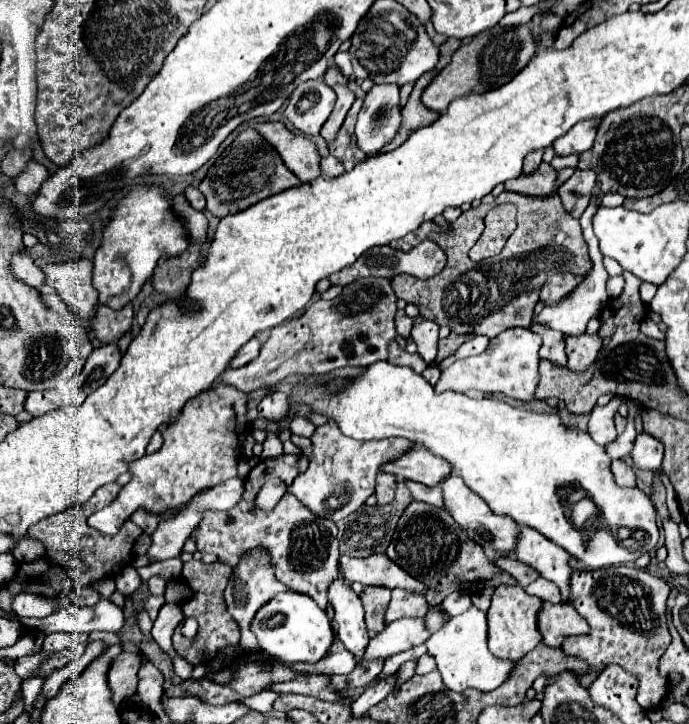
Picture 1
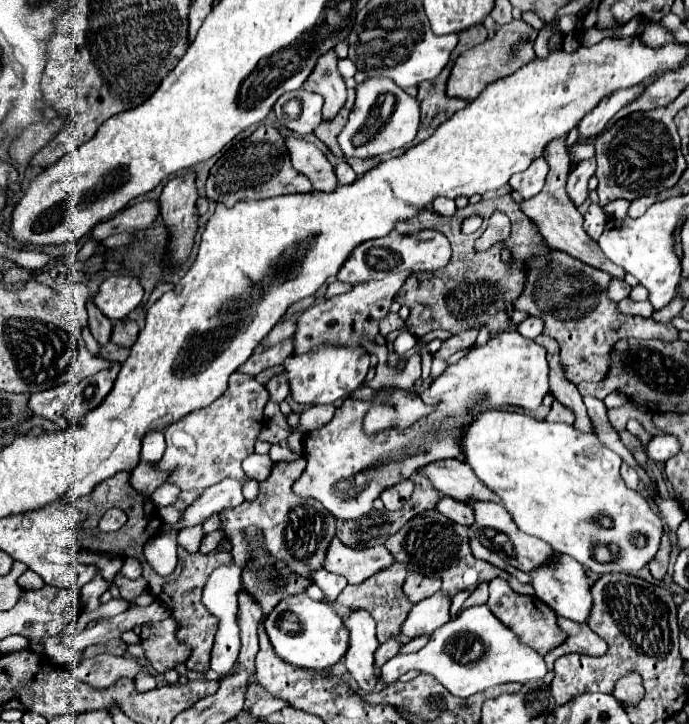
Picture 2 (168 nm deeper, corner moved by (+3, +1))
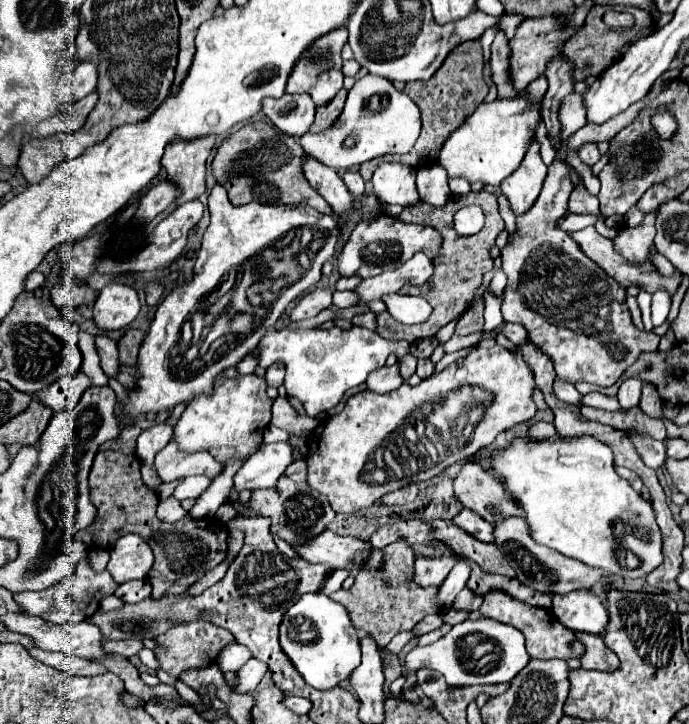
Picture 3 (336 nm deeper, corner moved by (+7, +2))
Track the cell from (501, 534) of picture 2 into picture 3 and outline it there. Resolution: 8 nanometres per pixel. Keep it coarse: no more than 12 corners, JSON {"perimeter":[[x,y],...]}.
{"perimeter":[[527,522],[493,524],[517,578],[545,594],[609,586],[589,568],[531,540]]}

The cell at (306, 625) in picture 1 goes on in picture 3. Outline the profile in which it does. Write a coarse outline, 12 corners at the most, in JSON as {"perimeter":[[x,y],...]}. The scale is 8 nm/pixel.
{"perimeter":[[317,592],[285,612],[279,644],[305,682],[337,686],[361,664],[341,604]]}

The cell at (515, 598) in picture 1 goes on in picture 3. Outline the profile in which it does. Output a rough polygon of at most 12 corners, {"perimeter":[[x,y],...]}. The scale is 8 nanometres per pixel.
{"perimeter":[[499,590],[479,612],[519,628],[531,658],[579,658],[581,642],[553,612]]}

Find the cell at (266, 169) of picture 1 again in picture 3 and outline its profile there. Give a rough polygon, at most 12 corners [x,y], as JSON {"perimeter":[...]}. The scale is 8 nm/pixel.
{"perimeter":[[265,122],[229,134],[211,162],[235,206],[333,214],[301,172],[299,142]]}

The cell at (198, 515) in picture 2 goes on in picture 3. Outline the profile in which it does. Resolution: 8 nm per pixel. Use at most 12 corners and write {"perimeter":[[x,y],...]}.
{"perimeter":[[267,444],[233,476],[233,494],[273,488],[291,444]]}

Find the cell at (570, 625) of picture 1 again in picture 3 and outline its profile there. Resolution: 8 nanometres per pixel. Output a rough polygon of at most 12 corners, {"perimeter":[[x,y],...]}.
{"perimeter":[[575,632],[585,670],[615,670],[619,658],[601,636]]}

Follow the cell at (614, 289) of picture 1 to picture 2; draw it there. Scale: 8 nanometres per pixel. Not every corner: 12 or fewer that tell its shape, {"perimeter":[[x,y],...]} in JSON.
{"perimeter":[[611,281],[609,299],[621,301],[629,297],[631,285]]}

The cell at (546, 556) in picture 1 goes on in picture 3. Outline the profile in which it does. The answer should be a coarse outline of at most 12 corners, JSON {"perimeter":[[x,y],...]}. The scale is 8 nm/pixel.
{"perimeter":[[595,592],[551,594],[569,630],[603,634],[607,608]]}

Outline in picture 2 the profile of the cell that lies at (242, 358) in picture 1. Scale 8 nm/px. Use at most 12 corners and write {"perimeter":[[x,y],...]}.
{"perimeter":[[297,319],[277,323],[259,345],[267,349],[295,331]]}

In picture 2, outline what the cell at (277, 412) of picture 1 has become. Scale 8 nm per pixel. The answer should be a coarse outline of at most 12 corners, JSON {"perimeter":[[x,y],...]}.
{"perimeter":[[275,375],[267,383],[271,401],[281,403],[289,395],[287,377]]}

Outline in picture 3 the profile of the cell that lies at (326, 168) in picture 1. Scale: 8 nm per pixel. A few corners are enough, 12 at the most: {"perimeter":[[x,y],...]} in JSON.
{"perimeter":[[355,170],[343,174],[343,182],[353,196],[365,192],[365,182]]}

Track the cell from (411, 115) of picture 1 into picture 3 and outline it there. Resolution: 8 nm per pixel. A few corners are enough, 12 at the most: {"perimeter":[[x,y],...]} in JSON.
{"perimeter":[[481,42],[459,44],[427,82],[403,92],[423,130],[403,156],[421,168],[487,96]]}

